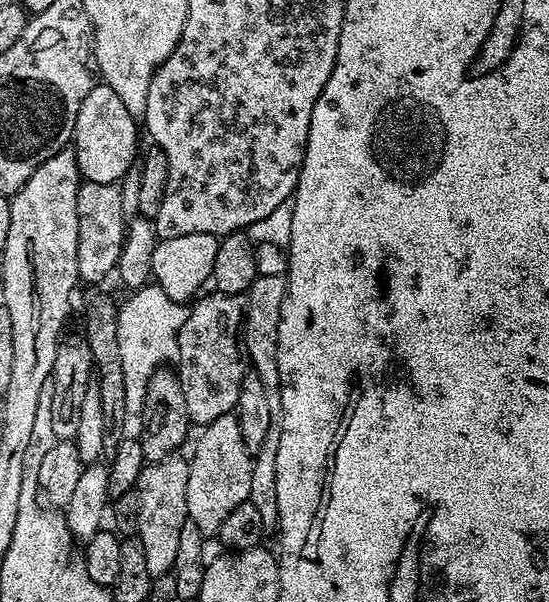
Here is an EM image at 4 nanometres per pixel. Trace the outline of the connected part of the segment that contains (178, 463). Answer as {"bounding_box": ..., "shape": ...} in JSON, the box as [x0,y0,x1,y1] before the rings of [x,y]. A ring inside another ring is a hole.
{"bounding_box":[137,457,189,577],"shape":[[[172,457],[160,463],[147,463],[139,475],[137,490],[140,497],[139,528],[137,537],[145,545],[145,565],[153,577],[168,574],[177,561],[177,545],[181,525],[187,517],[187,486],[189,463],[186,458]]]}

